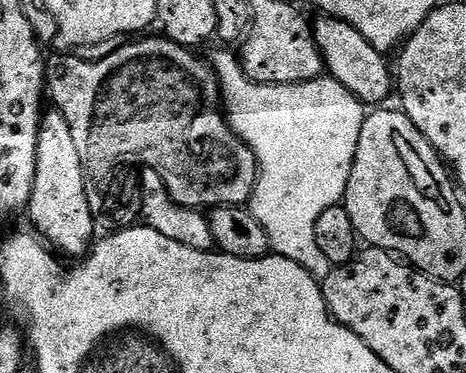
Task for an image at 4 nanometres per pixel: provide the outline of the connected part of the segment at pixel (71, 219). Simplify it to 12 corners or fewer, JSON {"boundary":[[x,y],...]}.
{"boundary":[[74,137],[44,143],[27,214],[61,256],[96,231]]}

